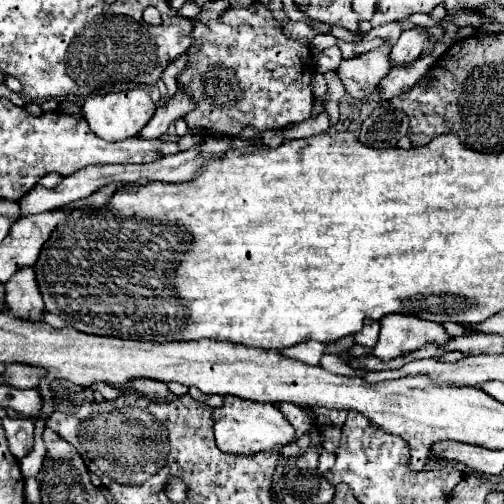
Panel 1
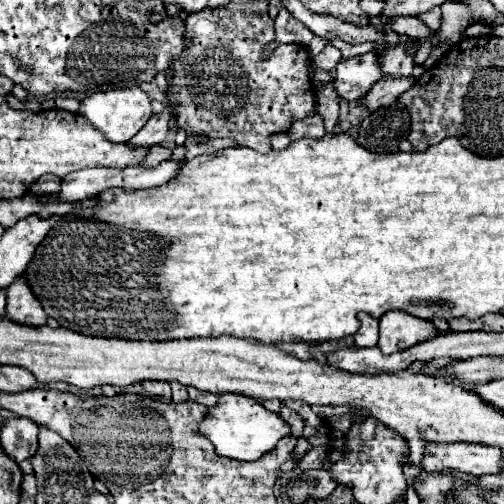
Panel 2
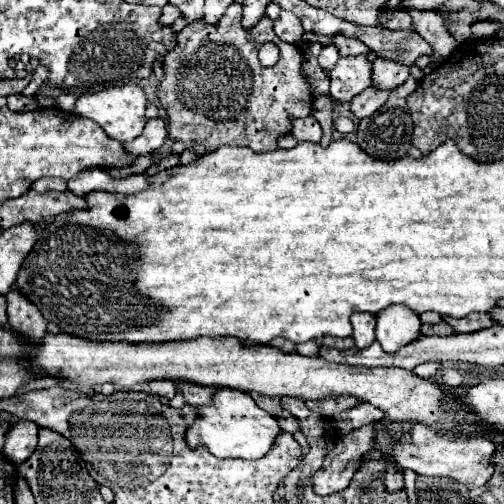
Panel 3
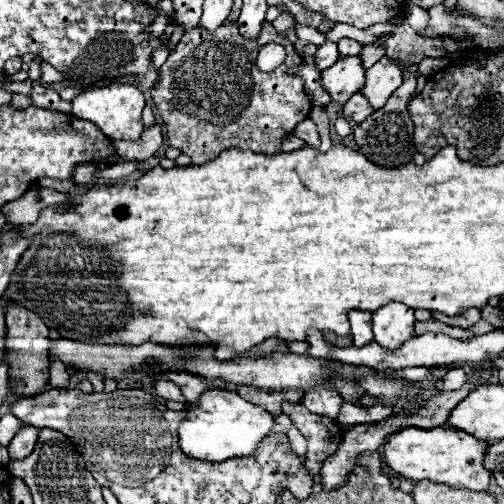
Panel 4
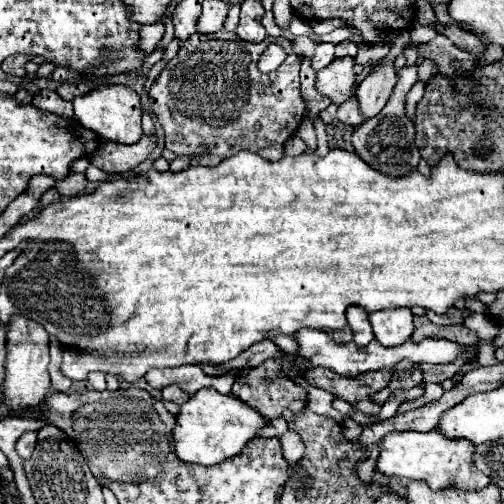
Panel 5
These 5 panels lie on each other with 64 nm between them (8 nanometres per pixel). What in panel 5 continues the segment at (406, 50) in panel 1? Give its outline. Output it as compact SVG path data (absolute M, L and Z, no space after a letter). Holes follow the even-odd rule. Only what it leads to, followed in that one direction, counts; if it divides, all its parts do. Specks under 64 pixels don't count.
M394 34L388 39L394 39L390 42L389 54L386 58L382 58L378 66L372 68L372 72L360 82L356 90L356 96L360 100L360 110L364 112L366 118L376 116L376 112L380 112L386 106L388 98L392 96L392 90L398 82L398 74L394 67L395 59L411 42L409 34Z

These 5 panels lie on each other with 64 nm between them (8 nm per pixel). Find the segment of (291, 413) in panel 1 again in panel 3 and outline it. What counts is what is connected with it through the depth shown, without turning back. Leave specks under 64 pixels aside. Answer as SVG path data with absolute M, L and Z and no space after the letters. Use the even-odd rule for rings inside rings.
M284 414L284 416L280 416L280 418L278 418L280 428L282 428L284 432L290 432L290 434L294 434L294 432L298 432L298 430L300 430L300 424L298 424L296 420L298 420L298 418L294 418L292 414Z

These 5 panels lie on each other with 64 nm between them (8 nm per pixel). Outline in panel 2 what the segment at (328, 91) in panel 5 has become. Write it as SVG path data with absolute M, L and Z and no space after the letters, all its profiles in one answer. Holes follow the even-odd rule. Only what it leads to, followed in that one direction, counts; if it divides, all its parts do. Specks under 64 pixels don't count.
M368 52L362 56L340 60L332 76L336 80L336 92L340 94L340 98L360 100L382 78L380 54Z

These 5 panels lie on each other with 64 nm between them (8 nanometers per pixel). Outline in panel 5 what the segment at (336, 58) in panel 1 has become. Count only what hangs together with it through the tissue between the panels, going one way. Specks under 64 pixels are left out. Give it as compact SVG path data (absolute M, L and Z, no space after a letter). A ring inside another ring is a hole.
M320 42L320 44L316 46L316 54L314 54L314 58L312 58L312 68L314 68L314 70L322 70L322 68L326 68L328 64L332 64L332 62L336 60L334 48L336 48L334 44Z

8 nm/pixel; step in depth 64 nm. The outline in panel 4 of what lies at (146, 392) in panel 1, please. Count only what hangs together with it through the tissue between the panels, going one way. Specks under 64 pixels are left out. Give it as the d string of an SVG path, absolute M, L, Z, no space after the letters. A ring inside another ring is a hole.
M156 380L154 382L154 390L156 390L156 394L160 396L160 398L164 398L164 400L182 400L184 402L184 398L182 398L182 392L180 392L180 388L174 384L174 382L168 382L168 380Z

